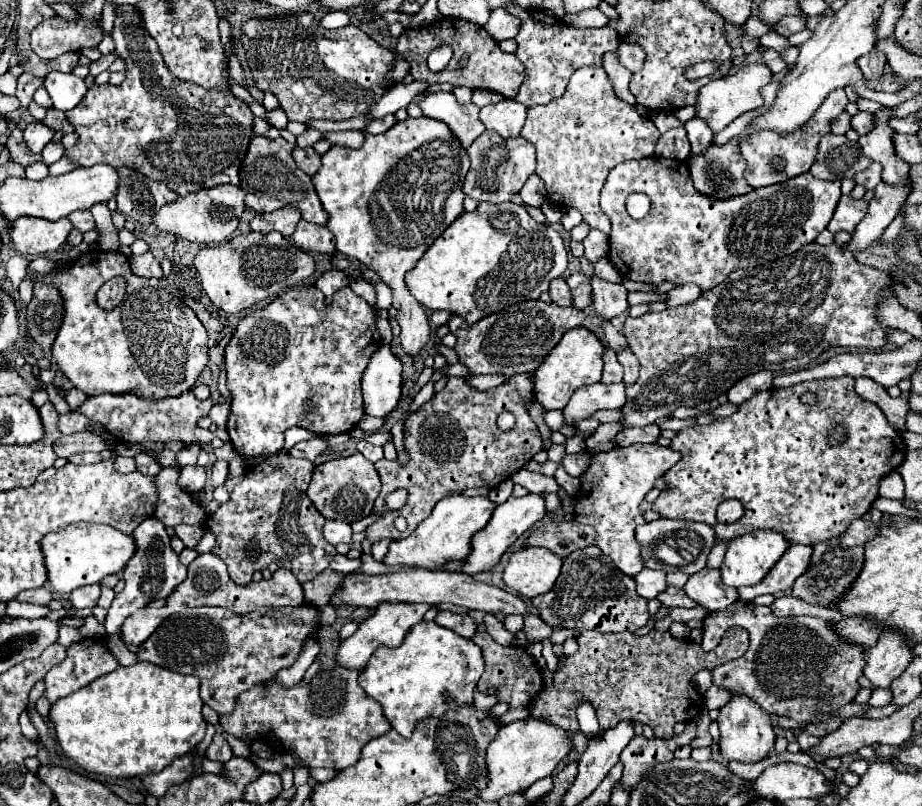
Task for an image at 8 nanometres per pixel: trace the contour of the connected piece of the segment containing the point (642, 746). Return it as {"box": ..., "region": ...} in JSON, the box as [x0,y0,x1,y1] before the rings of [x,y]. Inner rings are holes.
{"box":[619,721,697,789],"region":[[[689,721],[685,725],[685,731],[681,735],[675,735],[673,739],[663,741],[657,737],[647,739],[643,735],[635,735],[621,753],[625,771],[623,771],[623,777],[619,783],[623,785],[623,789],[633,789],[639,783],[641,775],[647,773],[649,769],[653,769],[655,763],[671,761],[675,749],[683,747],[683,745],[691,745],[695,733],[697,733],[697,721]]]}

